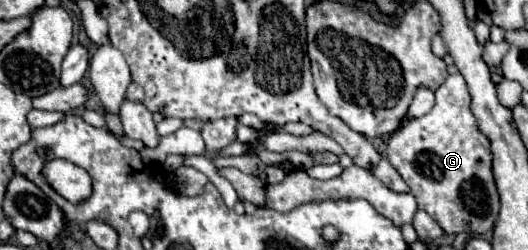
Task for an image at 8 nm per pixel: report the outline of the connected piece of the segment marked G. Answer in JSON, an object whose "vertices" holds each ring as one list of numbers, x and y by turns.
{"vertices":[[451,74,435,90,435,106,421,118,409,118,387,144,387,160,409,184,419,210,425,210,445,234,485,234,499,214,499,194,491,172,489,140,479,132,471,114,463,76]]}

